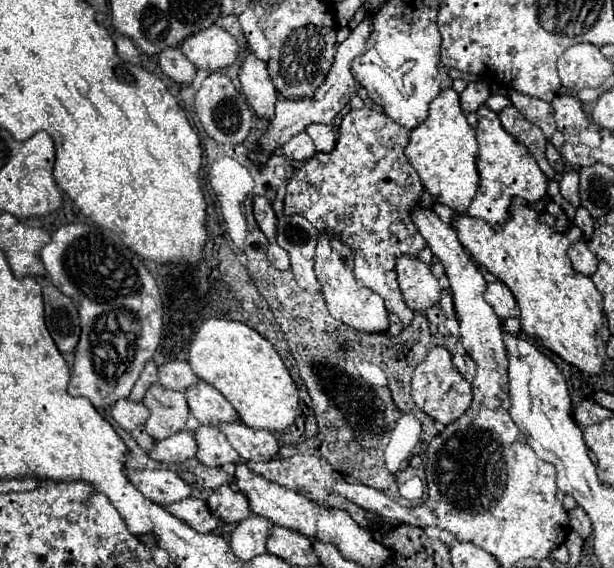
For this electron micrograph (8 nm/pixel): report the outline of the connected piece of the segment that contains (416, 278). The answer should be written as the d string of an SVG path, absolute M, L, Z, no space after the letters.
M404 254L396 260L396 276L404 296L404 302L412 310L426 310L440 300L442 288L430 266L420 258Z

